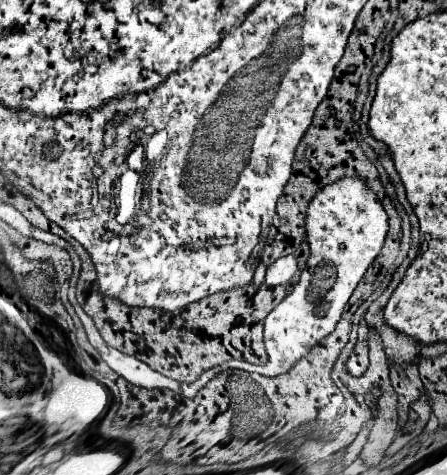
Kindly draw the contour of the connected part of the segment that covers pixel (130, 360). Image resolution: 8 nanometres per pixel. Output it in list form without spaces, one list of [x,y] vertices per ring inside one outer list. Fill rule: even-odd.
[[[70,280],[70,292],[68,292],[68,298],[86,330],[86,336],[88,336],[88,342],[98,350],[98,354],[102,356],[102,360],[116,372],[120,374],[122,378],[126,378],[130,384],[136,384],[136,386],[142,386],[142,388],[148,388],[148,390],[172,390],[172,392],[178,392],[178,382],[176,380],[170,380],[166,376],[162,376],[160,372],[152,370],[148,364],[140,362],[138,358],[134,356],[128,356],[112,346],[108,346],[102,336],[98,334],[92,318],[82,310],[82,306],[76,302],[74,298],[74,286],[76,282]]]

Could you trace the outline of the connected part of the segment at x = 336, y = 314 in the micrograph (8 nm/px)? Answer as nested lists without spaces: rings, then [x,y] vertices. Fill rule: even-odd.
[[[344,178],[340,182],[334,182],[320,190],[314,200],[308,206],[306,216],[306,236],[310,244],[310,258],[306,268],[300,274],[298,284],[292,288],[292,292],[266,316],[264,320],[264,346],[268,354],[268,362],[258,368],[250,368],[250,372],[258,372],[262,376],[278,376],[288,372],[300,358],[304,358],[312,346],[316,346],[322,338],[326,338],[338,324],[342,310],[346,302],[350,300],[354,288],[362,280],[368,266],[374,262],[374,258],[380,254],[380,248],[384,244],[388,232],[388,216],[378,202],[376,194],[366,188],[362,178]]]

